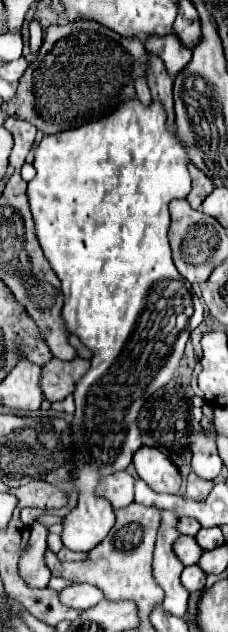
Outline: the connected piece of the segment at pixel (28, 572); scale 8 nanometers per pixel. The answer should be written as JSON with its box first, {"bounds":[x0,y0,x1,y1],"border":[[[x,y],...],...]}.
{"bounds":[18,523,52,587],"border":[[[34,523],[28,547],[24,549],[24,553],[18,561],[18,573],[24,579],[24,583],[30,587],[46,587],[52,577],[44,563],[46,537],[48,537],[48,529],[40,523]]]}

